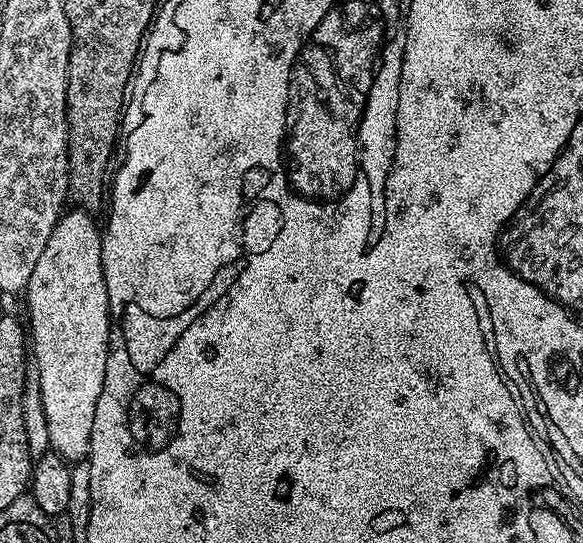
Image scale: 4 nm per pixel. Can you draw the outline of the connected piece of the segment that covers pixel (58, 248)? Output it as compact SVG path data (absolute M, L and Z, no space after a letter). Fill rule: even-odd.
M80 208L70 209L62 215L51 232L51 240L47 240L47 248L43 248L43 256L39 256L39 264L35 264L35 272L31 272L27 287L27 330L31 335L31 358L37 361L35 376L43 398L43 413L47 416L47 432L51 436L49 448L70 464L89 457L91 428L103 392L109 355L109 297L101 255L103 234L100 229L97 231L92 218L88 211Z

